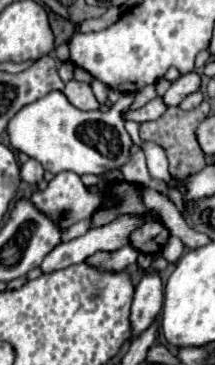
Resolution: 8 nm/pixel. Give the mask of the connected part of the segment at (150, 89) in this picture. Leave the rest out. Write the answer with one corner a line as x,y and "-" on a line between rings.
155,84
148,85
136,93
134,102
132,103
129,109
139,109
157,96
158,95
155,89

